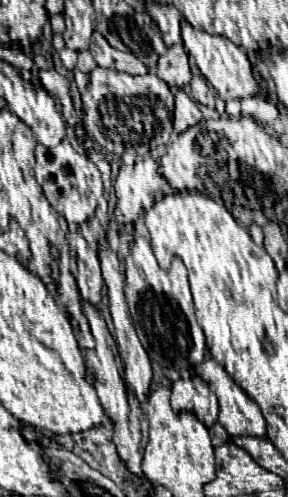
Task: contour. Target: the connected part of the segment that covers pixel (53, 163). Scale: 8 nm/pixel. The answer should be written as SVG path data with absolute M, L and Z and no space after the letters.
M62 141L54 149L48 149L44 145L36 147L36 175L40 175L42 179L42 189L46 199L60 215L64 215L68 223L80 225L94 215L94 209L102 193L100 171L88 157L78 155L68 141Z

